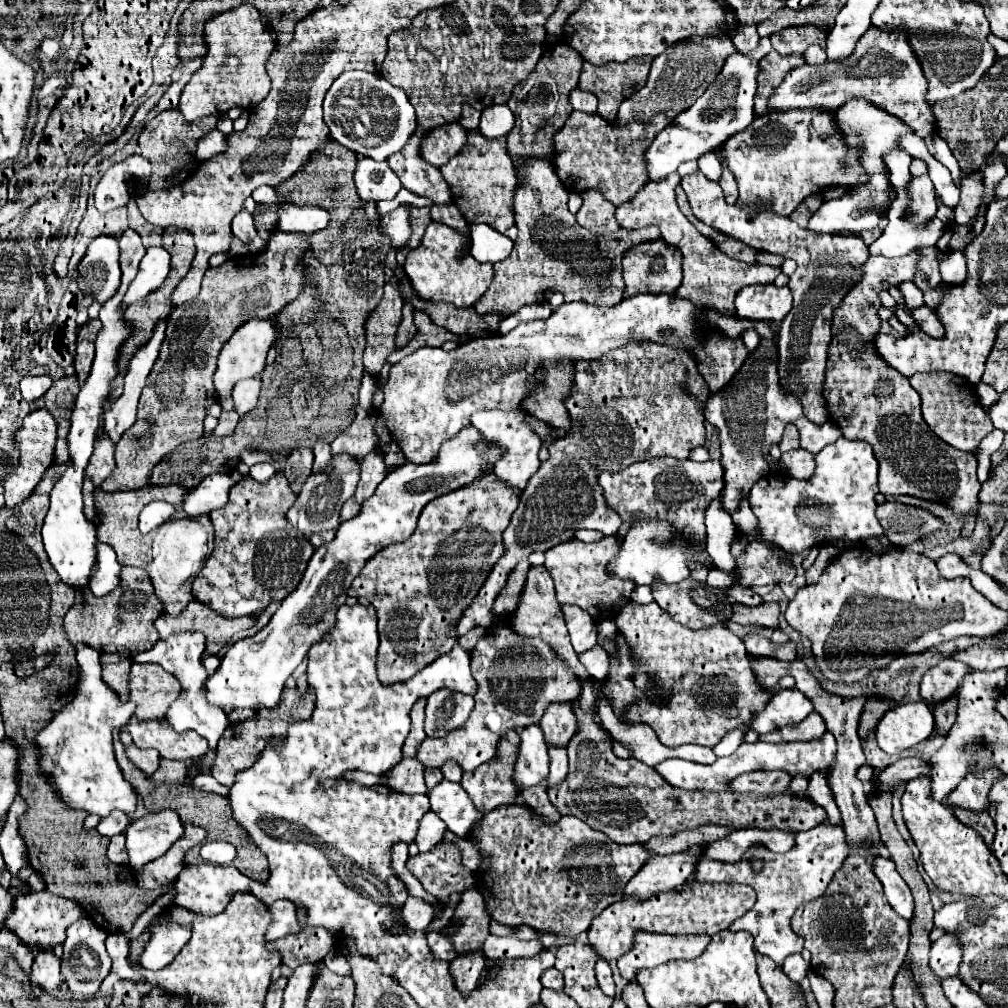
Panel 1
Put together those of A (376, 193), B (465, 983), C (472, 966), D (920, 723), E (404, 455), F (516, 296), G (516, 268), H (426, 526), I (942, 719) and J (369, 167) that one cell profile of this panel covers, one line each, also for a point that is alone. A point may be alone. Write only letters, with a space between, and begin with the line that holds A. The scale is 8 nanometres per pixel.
A J
B C
D
E
F G
H
I

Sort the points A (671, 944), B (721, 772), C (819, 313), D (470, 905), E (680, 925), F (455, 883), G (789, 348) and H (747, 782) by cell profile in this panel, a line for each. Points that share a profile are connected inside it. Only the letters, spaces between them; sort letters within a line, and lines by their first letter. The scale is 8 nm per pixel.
A
B
C G
D
E
F
H

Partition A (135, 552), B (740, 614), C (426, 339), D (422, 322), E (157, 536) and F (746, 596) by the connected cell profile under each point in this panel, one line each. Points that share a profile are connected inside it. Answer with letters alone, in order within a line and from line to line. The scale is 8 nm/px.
A E
B
C D
F

